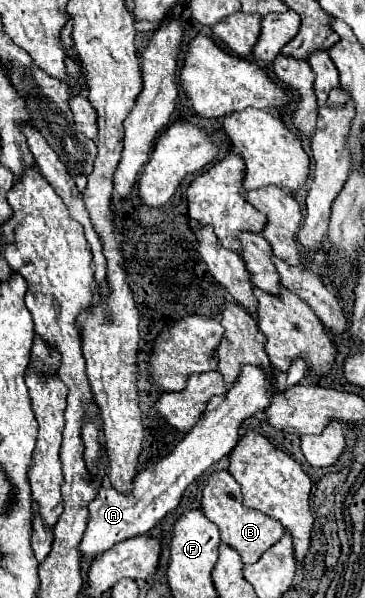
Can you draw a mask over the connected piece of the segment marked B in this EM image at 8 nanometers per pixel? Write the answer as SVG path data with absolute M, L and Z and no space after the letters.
M219 471L219 473L213 473L209 477L209 481L207 481L205 489L203 489L201 505L203 505L205 517L219 527L221 543L235 549L241 555L243 563L255 563L285 533L285 527L279 521L267 517L265 513L261 513L257 509L249 509L249 507L243 505L241 487L233 479L233 475L227 473L227 471Z

